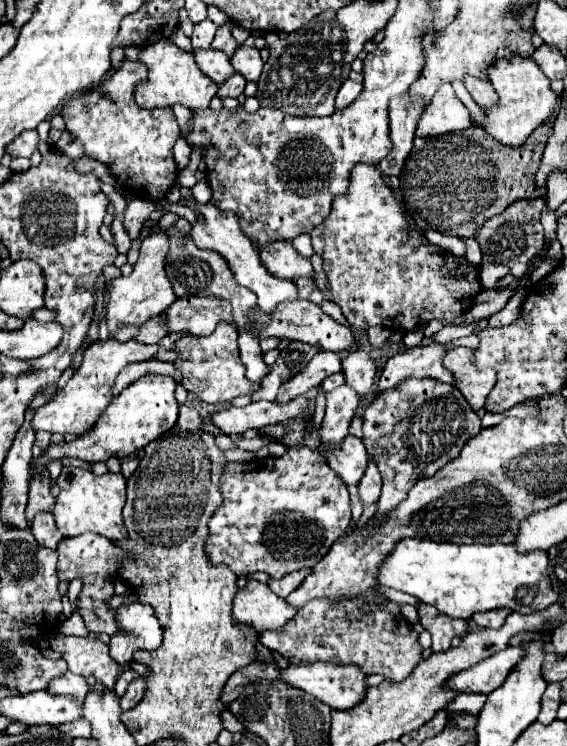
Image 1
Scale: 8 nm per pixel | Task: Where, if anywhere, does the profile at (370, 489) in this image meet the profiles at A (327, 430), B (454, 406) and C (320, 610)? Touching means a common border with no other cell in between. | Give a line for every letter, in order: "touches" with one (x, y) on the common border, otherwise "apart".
A: apart
B: touches (380, 475)
C: apart

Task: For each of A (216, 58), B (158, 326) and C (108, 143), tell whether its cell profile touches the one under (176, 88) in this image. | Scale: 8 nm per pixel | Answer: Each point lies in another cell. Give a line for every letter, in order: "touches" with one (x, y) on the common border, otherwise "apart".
A: touches (202, 70)
B: apart
C: touches (135, 87)

